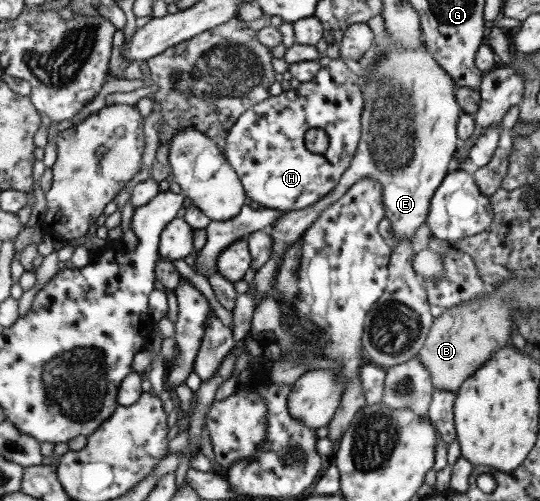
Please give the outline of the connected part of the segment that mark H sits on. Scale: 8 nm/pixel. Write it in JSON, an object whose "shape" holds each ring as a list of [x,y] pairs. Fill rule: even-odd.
{"shape":[[[322,55],[318,65],[320,68],[316,74],[310,80],[300,83],[297,88],[282,91],[277,96],[269,95],[262,102],[244,110],[224,136],[223,156],[226,162],[240,179],[246,197],[261,207],[285,213],[312,206],[338,184],[340,176],[351,164],[360,140],[360,115],[363,107],[358,76],[340,58],[332,59]],[[310,128],[318,128],[326,133],[328,147],[322,154],[312,154],[304,147],[304,134]]]}

